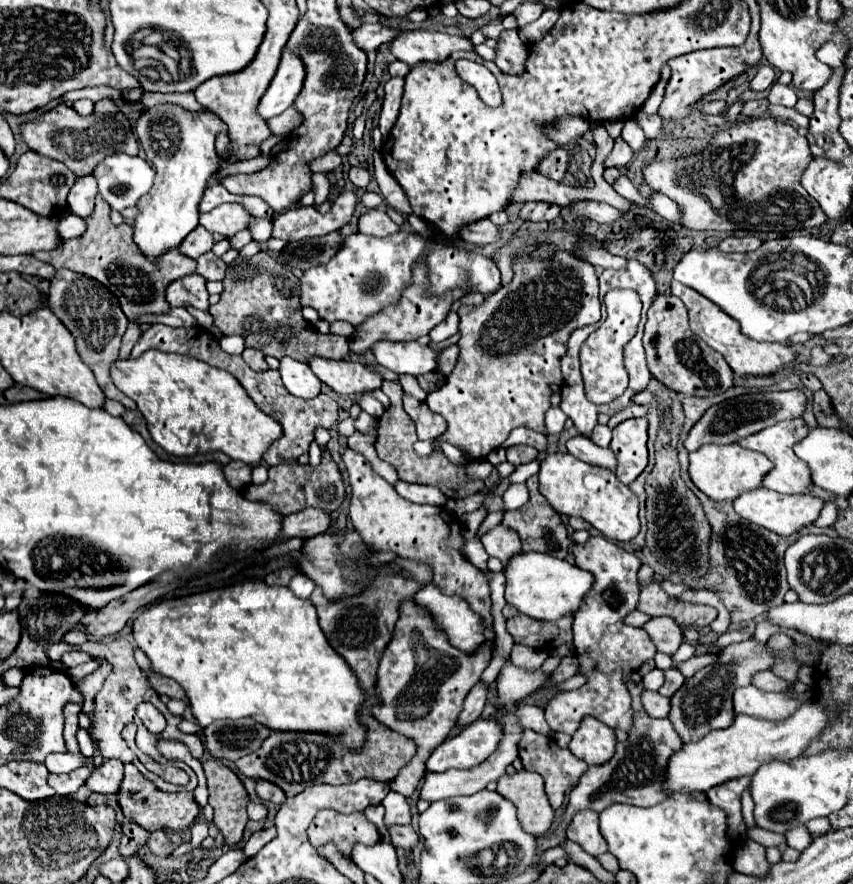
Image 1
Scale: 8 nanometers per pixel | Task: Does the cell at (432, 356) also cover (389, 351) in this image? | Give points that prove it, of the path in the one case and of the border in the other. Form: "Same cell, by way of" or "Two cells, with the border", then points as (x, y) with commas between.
Same cell, by way of (402, 355)

